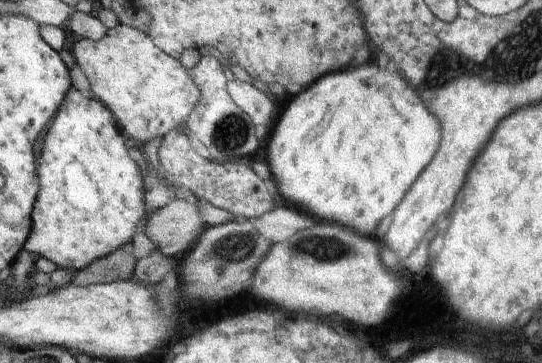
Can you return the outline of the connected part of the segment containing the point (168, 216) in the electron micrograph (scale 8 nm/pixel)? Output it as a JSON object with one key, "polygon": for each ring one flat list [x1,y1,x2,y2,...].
{"polygon":[[176,199,153,212,145,230,156,248,173,258,189,253,208,227,203,220,201,206,185,199]]}

